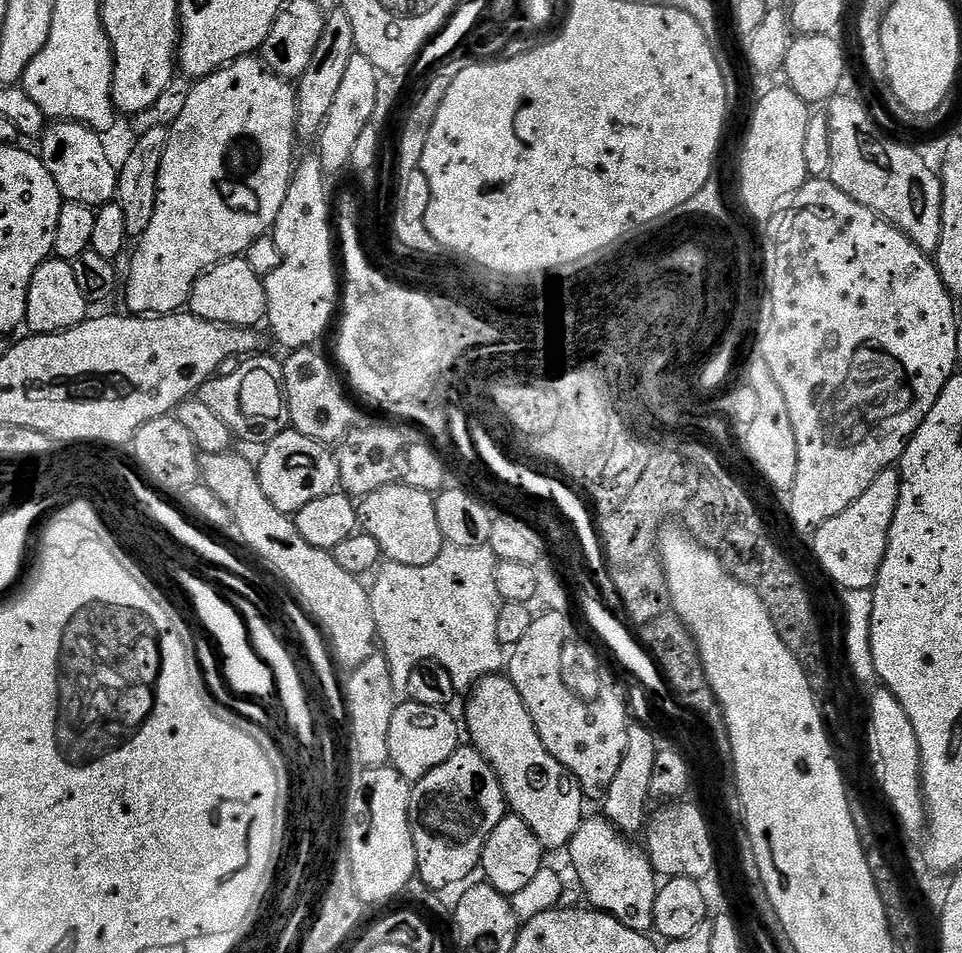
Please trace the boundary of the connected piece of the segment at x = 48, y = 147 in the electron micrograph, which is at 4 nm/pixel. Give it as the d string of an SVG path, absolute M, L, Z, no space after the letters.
M73 120L49 123L44 135L39 137L40 161L46 170L50 170L50 178L54 178L61 197L67 203L85 204L87 208L98 210L103 204L115 201L118 168L115 163L112 165L104 140L101 133Z

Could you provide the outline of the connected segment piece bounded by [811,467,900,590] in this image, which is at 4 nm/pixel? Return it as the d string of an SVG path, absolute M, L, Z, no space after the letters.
M895 467L886 469L874 482L870 490L858 498L842 514L830 518L811 537L812 548L816 551L816 560L824 567L824 572L844 590L871 589L884 561L890 538L890 526L900 497L900 473Z

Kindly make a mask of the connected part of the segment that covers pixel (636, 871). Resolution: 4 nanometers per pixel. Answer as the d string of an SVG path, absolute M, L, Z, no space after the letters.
M603 818L585 819L566 849L572 859L572 868L588 895L587 903L593 909L606 912L620 920L630 930L645 934L653 931L654 898L658 887L658 877L648 861L643 847L635 848L625 833L615 828Z

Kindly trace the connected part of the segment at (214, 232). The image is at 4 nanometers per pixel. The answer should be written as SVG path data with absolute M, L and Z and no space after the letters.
M255 55L243 56L234 63L227 64L225 68L212 72L209 76L199 77L192 85L182 114L170 127L166 154L162 154L162 166L158 170L158 202L154 206L154 218L150 218L150 226L146 226L143 236L139 237L137 244L140 245L136 248L136 257L133 258L132 265L128 268L128 285L125 288L123 285L122 288L122 296L124 292L124 300L128 303L127 311L140 318L171 316L181 311L191 301L192 287L196 285L198 277L203 276L215 264L243 257L255 240L269 235L275 226L278 212L286 201L288 187L291 185L294 165L298 160L296 144L298 145L295 87L277 72L272 71L263 59L257 58Z

